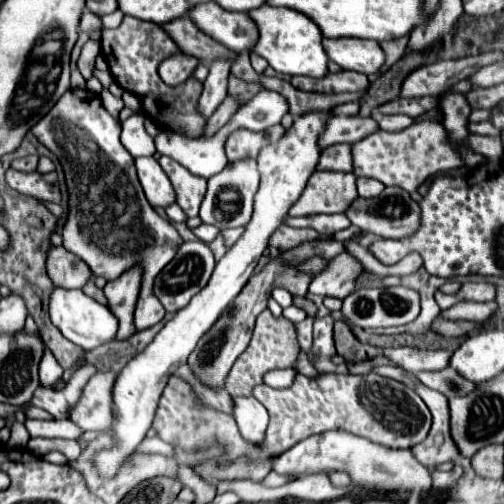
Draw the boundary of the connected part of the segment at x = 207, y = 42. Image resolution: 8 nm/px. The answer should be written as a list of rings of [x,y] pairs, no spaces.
[[[183,16],[179,20],[171,20],[167,24],[161,24],[161,28],[169,34],[171,40],[175,40],[175,44],[179,46],[181,52],[197,56],[203,62],[211,62],[221,56],[235,58],[235,52],[231,52],[223,44],[217,44],[215,40],[211,40],[187,16]]]

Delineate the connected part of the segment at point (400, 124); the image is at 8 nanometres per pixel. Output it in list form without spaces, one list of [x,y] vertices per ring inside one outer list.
[[[373,110],[371,116],[377,120],[377,124],[381,124],[379,128],[381,128],[381,130],[387,130],[387,132],[405,130],[405,128],[409,128],[409,126],[415,122],[415,120],[409,118],[409,116],[401,116],[401,114],[397,114],[397,116],[385,116],[385,114],[377,112],[377,110]]]

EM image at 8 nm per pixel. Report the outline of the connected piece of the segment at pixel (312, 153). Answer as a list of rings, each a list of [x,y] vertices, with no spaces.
[[[307,112],[295,118],[293,126],[285,130],[283,138],[275,144],[269,144],[263,148],[257,156],[257,166],[261,174],[259,192],[255,194],[255,210],[251,222],[245,226],[243,236],[227,250],[227,254],[217,262],[213,276],[209,284],[193,296],[193,300],[181,308],[155,336],[155,340],[139,352],[117,376],[115,388],[113,388],[113,410],[117,414],[115,424],[115,446],[111,450],[103,450],[97,454],[95,464],[99,474],[103,476],[115,476],[115,472],[121,468],[121,462],[131,454],[137,444],[145,438],[147,430],[151,428],[161,392],[169,380],[169,376],[183,364],[187,364],[189,354],[195,350],[199,338],[215,324],[215,320],[223,314],[223,310],[235,300],[235,296],[241,292],[241,288],[247,284],[247,280],[253,276],[253,270],[263,254],[263,250],[269,244],[271,234],[283,224],[289,208],[299,200],[303,194],[309,176],[315,172],[315,166],[321,156],[319,148],[319,136],[323,132],[325,122],[333,118],[333,112]]]

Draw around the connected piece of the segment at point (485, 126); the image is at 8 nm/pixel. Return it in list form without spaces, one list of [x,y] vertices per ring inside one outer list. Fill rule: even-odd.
[[[469,122],[467,130],[471,134],[483,134],[483,136],[493,136],[493,134],[501,134],[499,130],[495,130],[495,126],[491,122]]]

